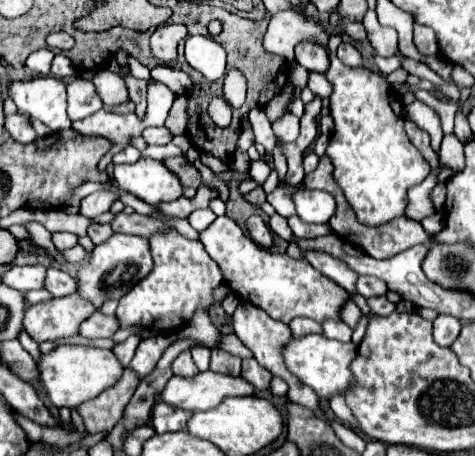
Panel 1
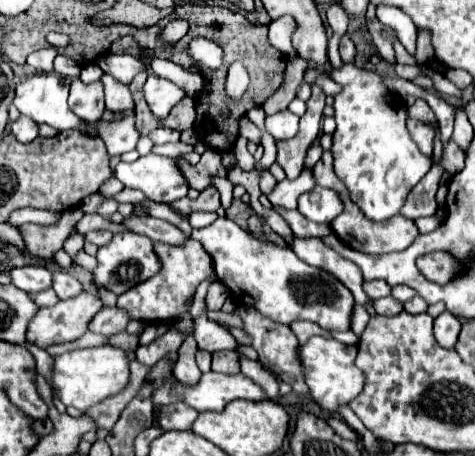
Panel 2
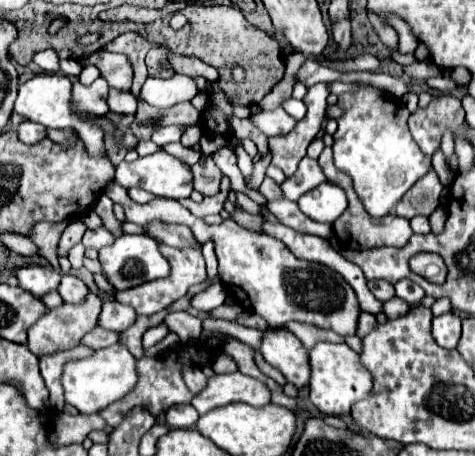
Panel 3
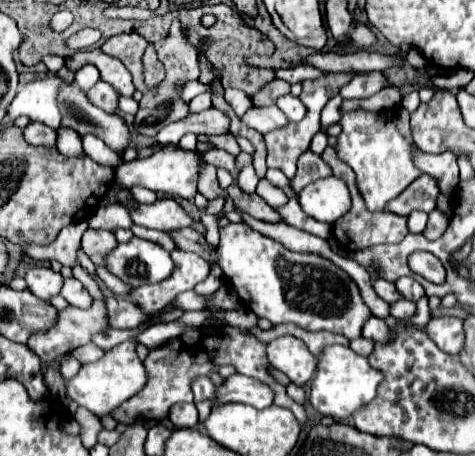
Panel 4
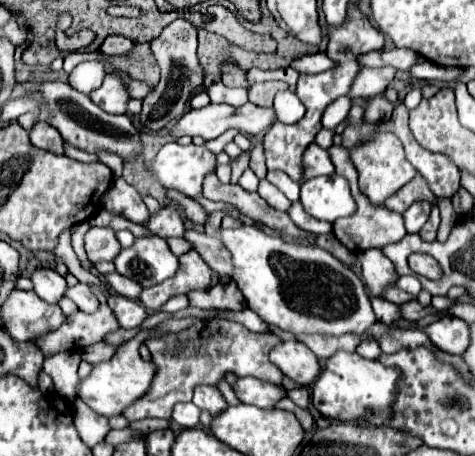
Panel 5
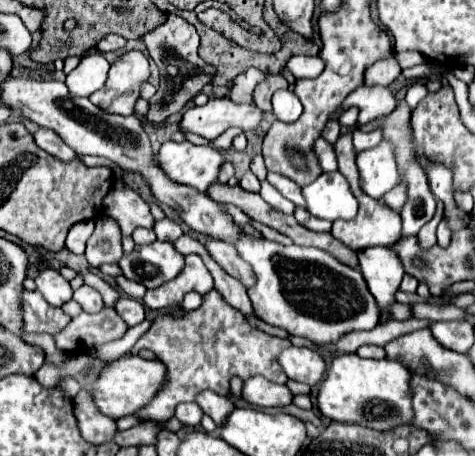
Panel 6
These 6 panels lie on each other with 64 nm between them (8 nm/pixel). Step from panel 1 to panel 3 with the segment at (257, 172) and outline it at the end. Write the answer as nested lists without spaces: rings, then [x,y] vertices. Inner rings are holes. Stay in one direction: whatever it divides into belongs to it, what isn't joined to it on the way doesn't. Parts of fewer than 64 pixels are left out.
[[[266,176],[262,186],[260,186],[260,194],[264,194],[268,200],[278,200],[280,198],[280,186],[272,178]]]

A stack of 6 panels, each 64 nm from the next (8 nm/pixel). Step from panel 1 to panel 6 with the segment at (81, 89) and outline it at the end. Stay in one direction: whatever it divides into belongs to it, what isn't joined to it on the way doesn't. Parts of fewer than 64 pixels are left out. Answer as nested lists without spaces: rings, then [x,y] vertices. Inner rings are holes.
[[[132,50],[110,66],[104,88],[96,90],[90,96],[90,102],[104,112],[130,116],[134,112],[134,102],[138,100],[140,84],[146,82],[148,76],[148,60],[140,52]]]

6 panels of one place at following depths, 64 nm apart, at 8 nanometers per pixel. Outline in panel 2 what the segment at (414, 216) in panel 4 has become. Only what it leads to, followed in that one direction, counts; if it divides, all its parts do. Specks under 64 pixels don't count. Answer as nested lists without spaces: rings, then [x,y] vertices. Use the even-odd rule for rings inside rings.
[[[430,216],[430,218],[418,218],[418,220],[414,220],[414,224],[420,228],[422,234],[426,234],[426,232],[436,230],[440,226],[440,220],[438,220],[438,216]]]

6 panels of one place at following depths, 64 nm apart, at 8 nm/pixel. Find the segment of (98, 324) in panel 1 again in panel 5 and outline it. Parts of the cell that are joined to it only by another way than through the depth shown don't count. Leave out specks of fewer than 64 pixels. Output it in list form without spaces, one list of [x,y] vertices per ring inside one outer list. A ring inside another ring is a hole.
[[[112,294],[108,298],[108,306],[112,308],[120,328],[138,328],[148,318],[146,308],[138,300],[132,300],[132,298]]]

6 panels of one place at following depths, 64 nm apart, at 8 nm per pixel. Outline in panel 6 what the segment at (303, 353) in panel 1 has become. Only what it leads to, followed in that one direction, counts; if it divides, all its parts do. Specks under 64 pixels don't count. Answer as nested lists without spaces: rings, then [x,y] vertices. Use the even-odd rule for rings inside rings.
[[[358,354],[336,356],[330,362],[330,368],[326,370],[324,380],[318,384],[316,404],[326,418],[332,418],[336,422],[360,424],[372,430],[392,430],[396,426],[408,424],[414,418],[412,406],[410,406],[410,372],[408,368],[404,368],[400,362],[394,362],[394,360],[366,360],[366,358],[360,358]]]

